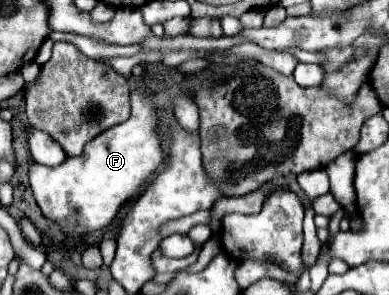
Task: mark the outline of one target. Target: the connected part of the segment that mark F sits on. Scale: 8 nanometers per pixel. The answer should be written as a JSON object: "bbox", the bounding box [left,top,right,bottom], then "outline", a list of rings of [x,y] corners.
{"bbox":[28,90,162,238],"outline":[[[148,90],[132,92],[134,108],[126,122],[116,124],[90,142],[80,156],[68,156],[60,166],[48,168],[30,162],[28,178],[34,198],[42,214],[60,224],[62,232],[72,238],[82,238],[110,224],[118,210],[140,190],[144,180],[162,162],[162,150],[156,134],[156,112],[148,100]]]}

